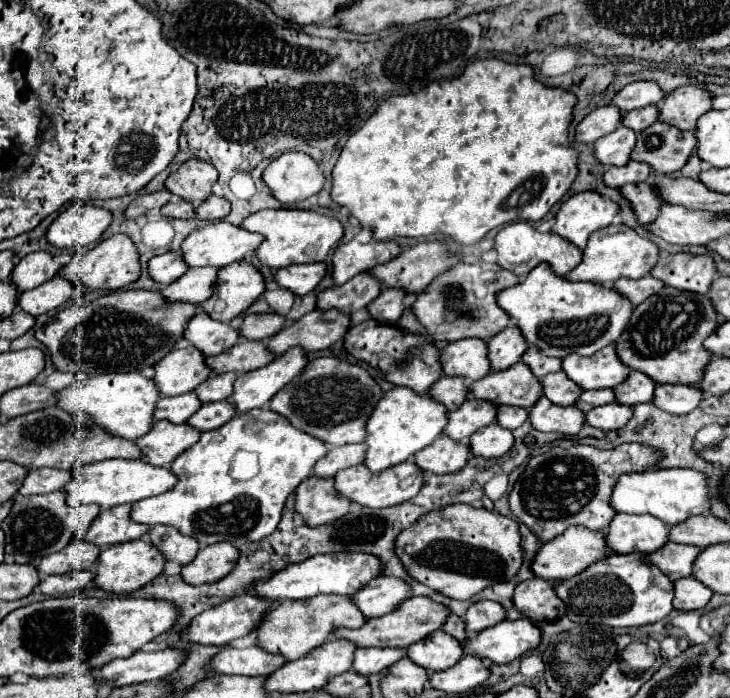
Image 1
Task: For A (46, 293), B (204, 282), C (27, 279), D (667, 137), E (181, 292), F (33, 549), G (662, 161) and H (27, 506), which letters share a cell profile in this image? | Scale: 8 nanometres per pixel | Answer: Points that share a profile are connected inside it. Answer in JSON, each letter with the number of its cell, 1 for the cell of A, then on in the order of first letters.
{"A":1,"B":2,"C":3,"D":4,"E":2,"F":5,"G":4,"H":5}

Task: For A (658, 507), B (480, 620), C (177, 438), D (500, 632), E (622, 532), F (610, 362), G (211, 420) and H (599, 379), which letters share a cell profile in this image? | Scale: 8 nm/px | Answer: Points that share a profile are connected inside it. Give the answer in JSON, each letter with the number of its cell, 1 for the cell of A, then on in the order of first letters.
{"A":1,"B":2,"C":3,"D":4,"E":5,"F":6,"G":7,"H":6}

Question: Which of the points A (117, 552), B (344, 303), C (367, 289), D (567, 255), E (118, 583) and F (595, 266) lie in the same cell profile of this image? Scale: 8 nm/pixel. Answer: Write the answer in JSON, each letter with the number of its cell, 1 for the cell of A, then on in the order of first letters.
{"A":1,"B":2,"C":2,"D":3,"E":1,"F":4}

